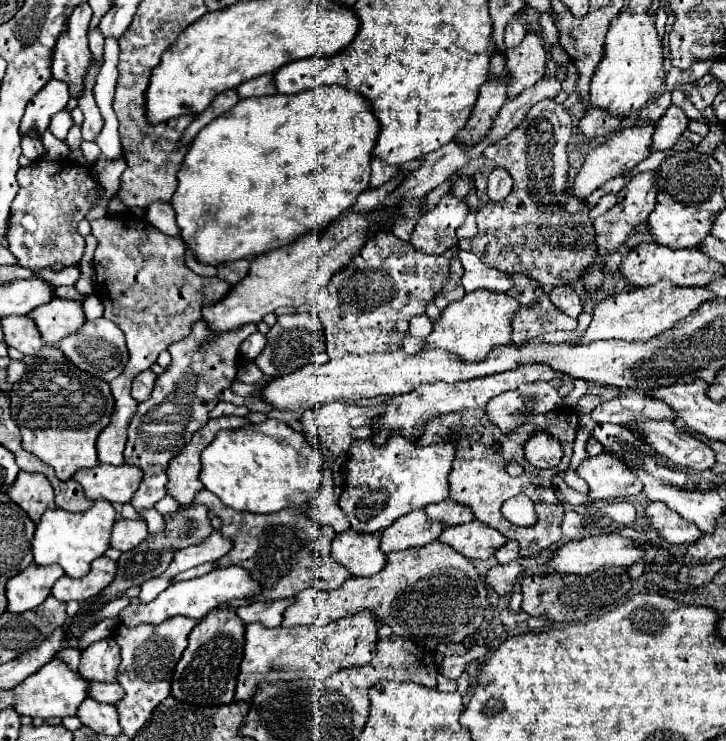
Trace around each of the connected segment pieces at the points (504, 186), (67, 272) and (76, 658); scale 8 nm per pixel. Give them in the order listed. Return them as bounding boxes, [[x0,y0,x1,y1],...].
[[488,166,512,202],[34,266,80,286],[57,648,80,672]]

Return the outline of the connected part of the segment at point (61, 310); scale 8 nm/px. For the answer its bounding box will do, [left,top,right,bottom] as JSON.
[28,298,86,346]

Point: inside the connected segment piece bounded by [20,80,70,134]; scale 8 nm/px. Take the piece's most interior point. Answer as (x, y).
(54, 96)

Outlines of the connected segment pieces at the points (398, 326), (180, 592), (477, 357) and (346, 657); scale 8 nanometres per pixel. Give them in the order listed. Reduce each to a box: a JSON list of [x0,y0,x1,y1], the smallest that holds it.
[[306,232,450,358],[120,566,260,626],[426,290,520,362],[234,610,380,702]]

